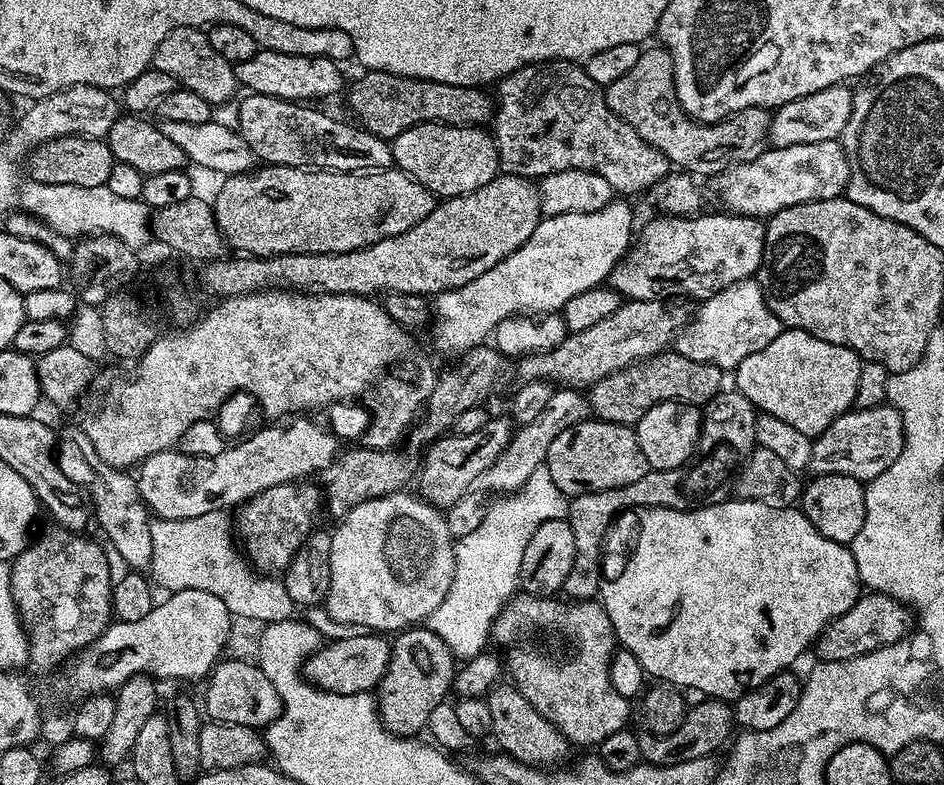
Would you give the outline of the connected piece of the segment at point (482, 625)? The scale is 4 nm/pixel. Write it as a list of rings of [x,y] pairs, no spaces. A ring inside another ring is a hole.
[[[546,466],[535,468],[519,488],[500,494],[484,509],[482,522],[470,534],[455,541],[456,565],[452,585],[436,610],[427,617],[427,627],[446,642],[457,661],[467,662],[489,647],[492,621],[517,593],[522,554],[542,522],[567,520],[569,497],[550,478]]]

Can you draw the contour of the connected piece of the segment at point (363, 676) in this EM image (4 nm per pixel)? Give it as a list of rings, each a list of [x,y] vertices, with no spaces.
[[[360,632],[316,649],[305,660],[302,674],[309,683],[324,691],[352,696],[354,693],[375,689],[389,666],[391,643],[383,636],[373,632]]]

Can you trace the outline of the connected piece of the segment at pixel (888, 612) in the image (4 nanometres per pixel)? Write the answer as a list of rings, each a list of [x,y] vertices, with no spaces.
[[[869,591],[861,595],[837,620],[831,620],[823,632],[814,641],[816,660],[849,660],[868,654],[879,648],[890,646],[909,635],[908,623],[914,620],[913,613],[893,596],[884,596],[880,592]]]

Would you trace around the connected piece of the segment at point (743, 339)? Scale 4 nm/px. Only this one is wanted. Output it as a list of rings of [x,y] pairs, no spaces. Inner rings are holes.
[[[759,279],[739,280],[730,285],[726,290],[714,294],[710,299],[699,305],[696,317],[688,325],[679,329],[674,340],[674,351],[686,358],[694,358],[694,362],[706,362],[718,366],[722,370],[735,370],[754,350],[762,350],[762,346],[770,346],[774,338],[782,331],[782,325],[778,317],[770,310],[766,298],[760,289]]]

